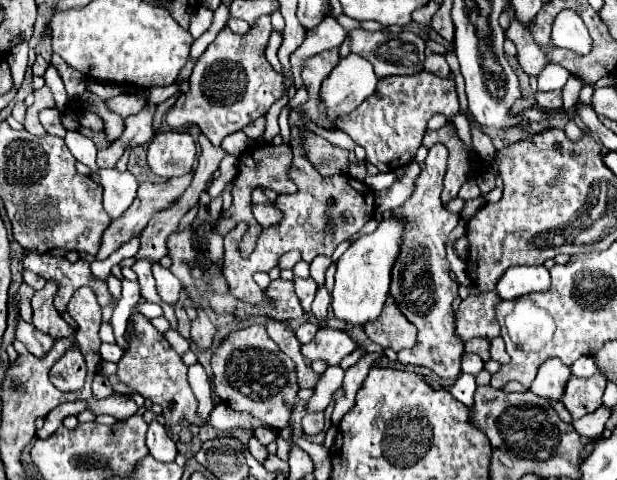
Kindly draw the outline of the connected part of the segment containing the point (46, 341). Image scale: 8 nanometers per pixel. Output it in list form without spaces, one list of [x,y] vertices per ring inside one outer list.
[[[16,316],[16,340],[20,340],[34,356],[44,356],[52,346],[50,336],[38,332],[32,324],[20,320],[20,316]]]

